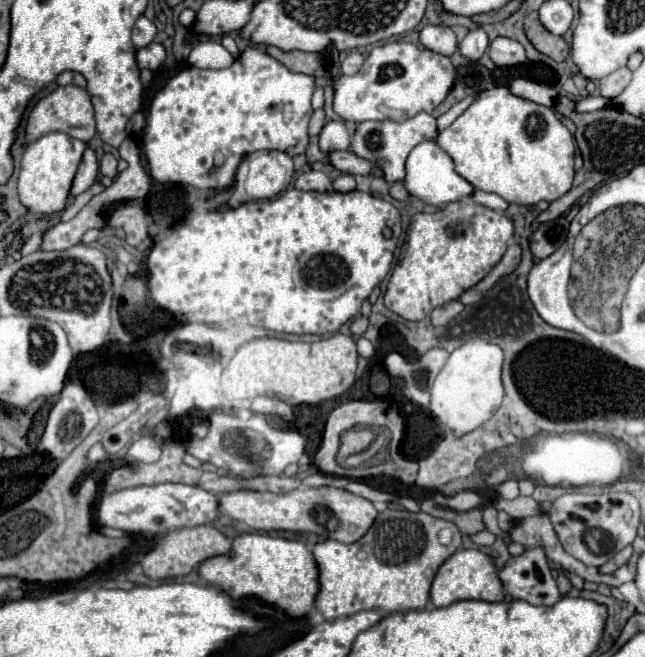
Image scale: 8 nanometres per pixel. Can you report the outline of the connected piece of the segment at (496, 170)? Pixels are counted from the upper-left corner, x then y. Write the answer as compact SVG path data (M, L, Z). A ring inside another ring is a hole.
M495 85L492 90L484 90L480 98L458 116L448 128L444 128L436 144L448 152L456 164L456 172L464 176L474 188L484 192L494 192L502 196L508 204L534 206L540 200L552 202L564 196L574 182L574 138L570 130L560 122L552 108L540 106L530 100L522 100L510 94L508 88Z

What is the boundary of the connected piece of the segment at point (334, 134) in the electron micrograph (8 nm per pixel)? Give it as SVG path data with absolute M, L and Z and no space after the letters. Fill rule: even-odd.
M342 120L326 122L326 126L320 132L320 150L334 152L334 150L348 150L348 146L350 146L350 134L346 130L346 124Z

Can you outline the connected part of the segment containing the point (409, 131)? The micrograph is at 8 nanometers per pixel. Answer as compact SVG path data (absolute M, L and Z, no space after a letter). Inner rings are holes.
M420 112L410 120L404 122L392 122L392 120L382 120L382 122L362 122L356 128L356 134L352 138L352 152L372 164L376 164L376 168L382 170L384 180L390 182L398 182L404 180L406 176L406 158L412 152L412 148L424 140L436 140L438 136L438 126L436 126L436 118L432 114Z

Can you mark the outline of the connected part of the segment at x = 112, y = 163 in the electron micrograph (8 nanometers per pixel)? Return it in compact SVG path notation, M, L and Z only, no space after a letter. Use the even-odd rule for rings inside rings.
M110 152L104 154L104 158L102 158L102 162L100 162L100 172L102 172L104 176L114 178L114 176L116 176L116 164L118 164L118 160L116 160Z

